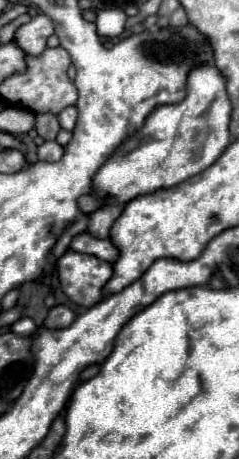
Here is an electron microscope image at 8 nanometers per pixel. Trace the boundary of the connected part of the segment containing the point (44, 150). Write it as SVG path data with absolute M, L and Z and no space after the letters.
M45 141L37 149L37 157L41 161L59 161L63 157L63 147L57 141Z

